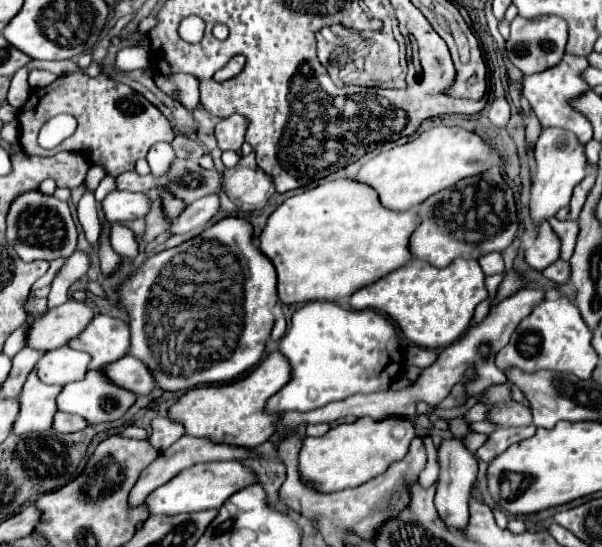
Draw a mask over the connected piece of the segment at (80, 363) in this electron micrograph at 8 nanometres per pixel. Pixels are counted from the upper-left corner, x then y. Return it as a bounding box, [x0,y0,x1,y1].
[34,346,90,386]

